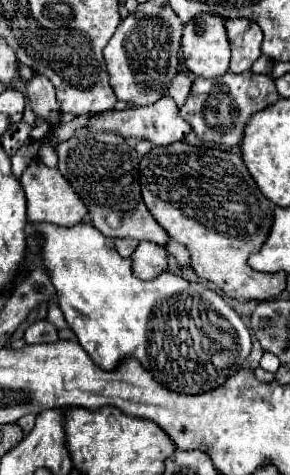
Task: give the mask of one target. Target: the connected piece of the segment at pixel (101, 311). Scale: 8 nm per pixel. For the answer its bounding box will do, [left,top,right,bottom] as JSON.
[35,224,251,396]

